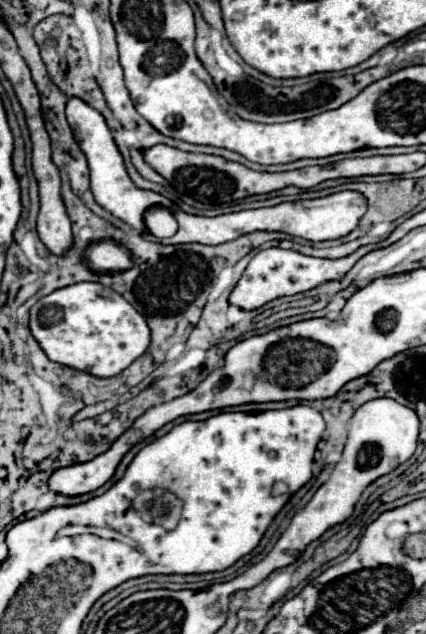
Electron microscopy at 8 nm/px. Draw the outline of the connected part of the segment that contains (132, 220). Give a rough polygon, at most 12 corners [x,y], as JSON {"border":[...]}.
{"border":[[79,98],[69,122],[91,172],[95,202],[147,232],[167,198],[131,182],[105,118]]}

